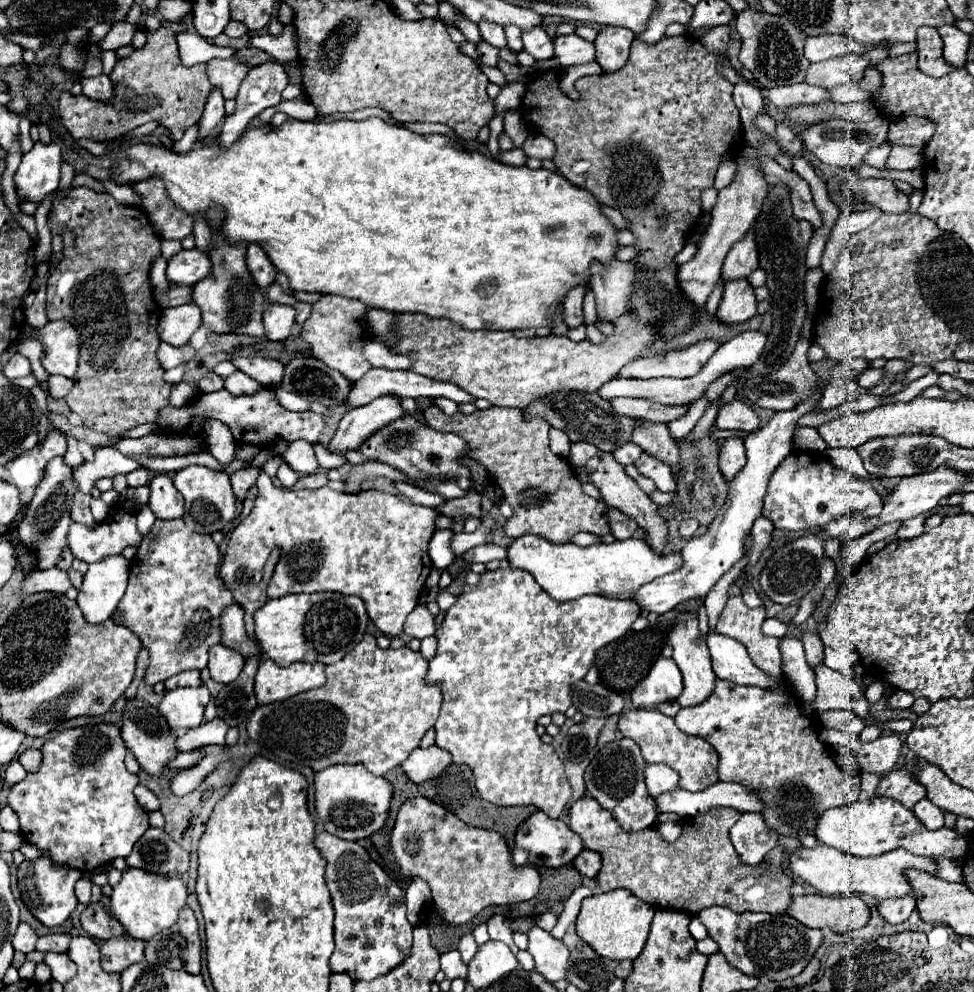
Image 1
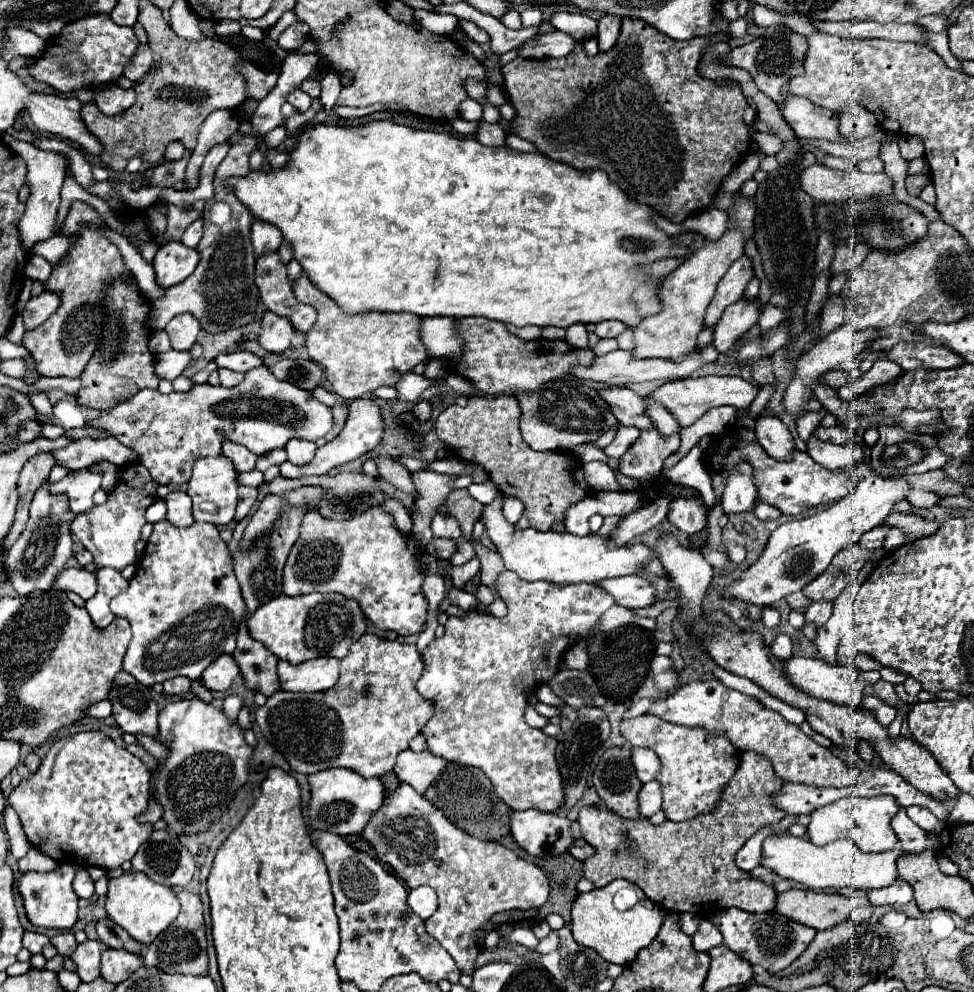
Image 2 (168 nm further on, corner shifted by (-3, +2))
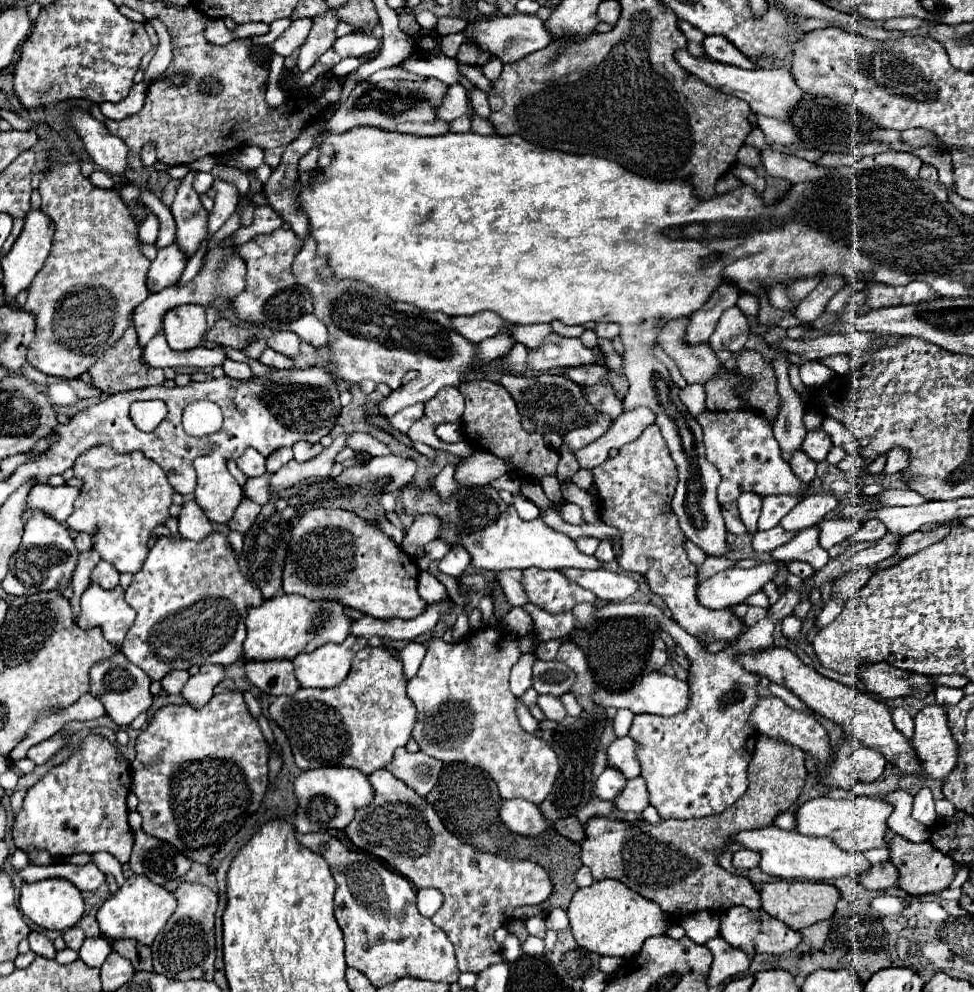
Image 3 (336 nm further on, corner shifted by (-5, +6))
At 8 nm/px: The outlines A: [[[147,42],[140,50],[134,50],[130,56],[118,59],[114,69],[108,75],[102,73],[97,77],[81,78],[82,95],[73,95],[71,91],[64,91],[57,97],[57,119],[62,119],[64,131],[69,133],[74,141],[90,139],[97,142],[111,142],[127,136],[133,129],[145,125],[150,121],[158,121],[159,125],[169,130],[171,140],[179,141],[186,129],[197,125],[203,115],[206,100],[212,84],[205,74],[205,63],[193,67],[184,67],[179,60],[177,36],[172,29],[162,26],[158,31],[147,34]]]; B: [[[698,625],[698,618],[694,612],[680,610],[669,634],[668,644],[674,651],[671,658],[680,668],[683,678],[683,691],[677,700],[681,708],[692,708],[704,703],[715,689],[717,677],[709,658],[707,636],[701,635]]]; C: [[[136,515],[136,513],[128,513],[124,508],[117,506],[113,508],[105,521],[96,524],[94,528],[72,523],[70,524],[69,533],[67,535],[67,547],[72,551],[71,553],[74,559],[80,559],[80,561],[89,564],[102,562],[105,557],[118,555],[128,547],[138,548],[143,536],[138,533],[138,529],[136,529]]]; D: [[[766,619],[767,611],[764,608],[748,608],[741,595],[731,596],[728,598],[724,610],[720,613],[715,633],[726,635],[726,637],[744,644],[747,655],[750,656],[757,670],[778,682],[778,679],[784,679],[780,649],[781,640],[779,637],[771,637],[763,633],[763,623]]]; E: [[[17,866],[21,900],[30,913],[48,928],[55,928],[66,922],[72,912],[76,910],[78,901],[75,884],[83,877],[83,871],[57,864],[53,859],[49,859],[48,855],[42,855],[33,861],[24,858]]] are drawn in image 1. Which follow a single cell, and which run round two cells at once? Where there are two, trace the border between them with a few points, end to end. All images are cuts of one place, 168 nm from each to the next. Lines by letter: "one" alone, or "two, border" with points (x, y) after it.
A: two, border (109, 76), (113, 86), (109, 98), (99, 100), (82, 94)
B: one
C: one
D: one
E: one

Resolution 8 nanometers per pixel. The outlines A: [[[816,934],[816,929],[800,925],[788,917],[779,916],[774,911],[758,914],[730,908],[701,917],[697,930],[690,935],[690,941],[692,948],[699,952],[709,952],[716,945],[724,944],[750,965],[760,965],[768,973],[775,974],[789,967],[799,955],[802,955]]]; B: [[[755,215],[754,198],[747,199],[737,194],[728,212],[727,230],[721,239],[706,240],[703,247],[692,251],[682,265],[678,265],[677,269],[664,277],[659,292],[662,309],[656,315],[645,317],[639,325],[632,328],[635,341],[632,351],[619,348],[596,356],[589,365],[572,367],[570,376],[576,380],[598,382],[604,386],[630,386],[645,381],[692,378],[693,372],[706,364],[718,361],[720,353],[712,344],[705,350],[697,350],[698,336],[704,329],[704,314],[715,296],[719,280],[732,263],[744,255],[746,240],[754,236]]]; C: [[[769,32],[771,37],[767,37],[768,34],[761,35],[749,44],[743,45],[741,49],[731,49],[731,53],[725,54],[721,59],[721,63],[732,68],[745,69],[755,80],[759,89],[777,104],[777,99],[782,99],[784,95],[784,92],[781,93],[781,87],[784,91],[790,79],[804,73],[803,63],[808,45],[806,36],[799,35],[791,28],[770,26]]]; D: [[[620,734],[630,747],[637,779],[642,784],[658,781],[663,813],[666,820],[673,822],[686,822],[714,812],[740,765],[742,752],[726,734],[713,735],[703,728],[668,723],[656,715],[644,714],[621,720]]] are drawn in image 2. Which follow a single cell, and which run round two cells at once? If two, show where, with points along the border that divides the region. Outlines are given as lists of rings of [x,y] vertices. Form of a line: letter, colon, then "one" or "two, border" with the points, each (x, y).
A: two, border (709, 916), (709, 919), (720, 933), (723, 943)
B: two, border (696, 350), (679, 362), (660, 357), (636, 357), (631, 351)
C: one
D: two, border (630, 747), (648, 747), (655, 754), (659, 760), (659, 769), (655, 773), (655, 779)

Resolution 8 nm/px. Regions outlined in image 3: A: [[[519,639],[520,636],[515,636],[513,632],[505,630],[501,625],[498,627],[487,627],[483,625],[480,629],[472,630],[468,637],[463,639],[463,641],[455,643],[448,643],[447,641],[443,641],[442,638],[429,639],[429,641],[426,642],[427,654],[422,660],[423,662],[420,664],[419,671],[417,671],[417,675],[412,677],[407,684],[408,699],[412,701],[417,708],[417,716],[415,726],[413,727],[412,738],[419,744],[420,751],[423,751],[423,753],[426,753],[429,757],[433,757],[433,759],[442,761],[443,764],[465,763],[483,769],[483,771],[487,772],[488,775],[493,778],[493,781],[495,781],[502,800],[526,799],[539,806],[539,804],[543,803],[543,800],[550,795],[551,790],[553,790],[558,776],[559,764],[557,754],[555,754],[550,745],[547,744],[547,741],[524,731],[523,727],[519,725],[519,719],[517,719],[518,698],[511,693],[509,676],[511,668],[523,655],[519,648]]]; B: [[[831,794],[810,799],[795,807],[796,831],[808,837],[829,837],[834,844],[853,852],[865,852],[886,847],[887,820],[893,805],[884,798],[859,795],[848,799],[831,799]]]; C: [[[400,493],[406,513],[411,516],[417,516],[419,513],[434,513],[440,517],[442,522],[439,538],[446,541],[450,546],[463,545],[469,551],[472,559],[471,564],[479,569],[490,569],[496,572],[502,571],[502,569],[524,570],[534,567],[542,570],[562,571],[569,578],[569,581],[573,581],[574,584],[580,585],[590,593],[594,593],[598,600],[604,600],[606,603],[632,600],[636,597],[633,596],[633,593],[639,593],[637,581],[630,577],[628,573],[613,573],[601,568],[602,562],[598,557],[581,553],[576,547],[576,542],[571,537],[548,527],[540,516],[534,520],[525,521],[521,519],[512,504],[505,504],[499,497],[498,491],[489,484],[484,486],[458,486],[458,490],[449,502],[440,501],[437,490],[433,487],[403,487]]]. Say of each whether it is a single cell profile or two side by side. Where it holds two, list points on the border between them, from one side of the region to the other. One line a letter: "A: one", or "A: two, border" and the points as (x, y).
A: one
B: one
C: two, border (601, 568), (581, 569), (570, 567), (561, 570)

